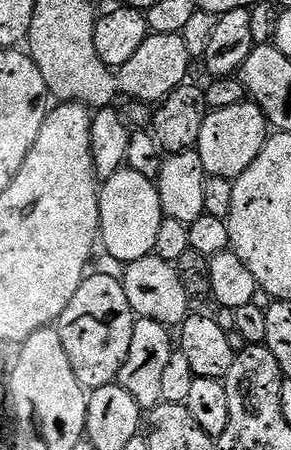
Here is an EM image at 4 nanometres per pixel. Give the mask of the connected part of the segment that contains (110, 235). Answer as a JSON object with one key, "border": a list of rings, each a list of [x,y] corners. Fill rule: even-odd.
{"border":[[[124,167],[100,184],[98,240],[113,260],[130,263],[152,256],[163,219],[159,186],[152,178]]]}

